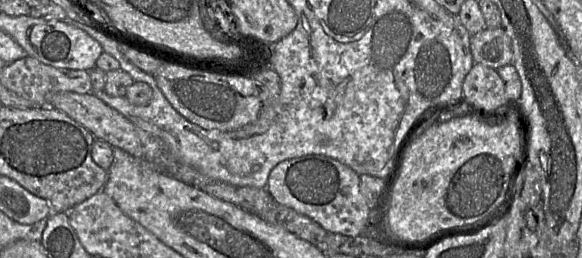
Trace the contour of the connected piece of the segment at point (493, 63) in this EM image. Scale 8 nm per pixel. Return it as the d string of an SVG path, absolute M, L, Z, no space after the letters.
M503 27L486 28L471 35L470 48L475 63L493 69L513 62L511 40Z

